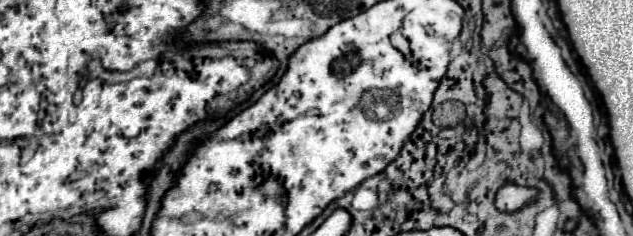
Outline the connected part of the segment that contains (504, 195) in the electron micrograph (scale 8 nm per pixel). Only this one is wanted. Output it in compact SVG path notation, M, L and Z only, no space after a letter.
M505 184L497 194L497 208L503 212L515 212L523 204L527 204L533 198L533 188L521 188L515 184Z

